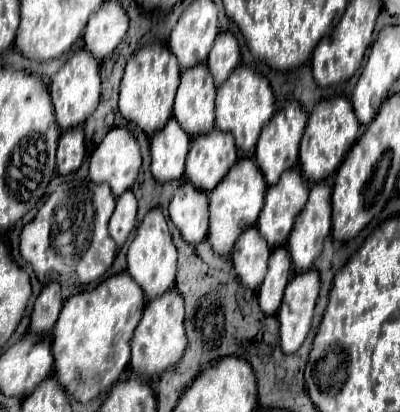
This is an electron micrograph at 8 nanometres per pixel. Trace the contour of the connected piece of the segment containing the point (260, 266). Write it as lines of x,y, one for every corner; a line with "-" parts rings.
256,226
244,230
240,234
234,250
232,250
232,264
234,272
238,274
240,282
248,288
258,288
264,274
266,274
266,262
270,256
270,246
264,242

